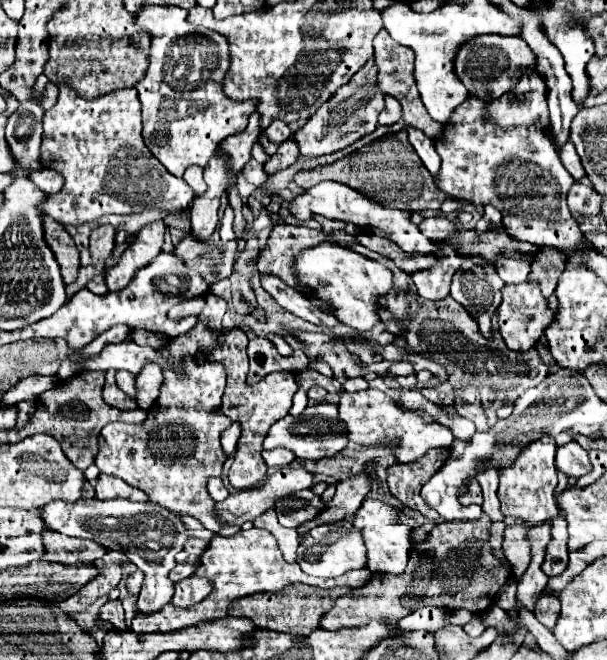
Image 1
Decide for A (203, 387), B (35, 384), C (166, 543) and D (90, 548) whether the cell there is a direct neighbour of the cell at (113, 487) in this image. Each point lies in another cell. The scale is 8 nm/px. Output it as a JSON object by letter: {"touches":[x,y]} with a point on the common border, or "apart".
{"A":{"touches":[128,484]},"B":"apart","C":{"touches":[122,498]},"D":"apart"}

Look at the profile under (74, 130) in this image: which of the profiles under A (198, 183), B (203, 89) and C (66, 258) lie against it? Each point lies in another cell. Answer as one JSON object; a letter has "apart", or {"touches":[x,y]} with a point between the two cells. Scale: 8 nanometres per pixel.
{"A":{"touches":[189,186]},"B":{"touches":[160,161]},"C":{"touches":[56,220]}}

